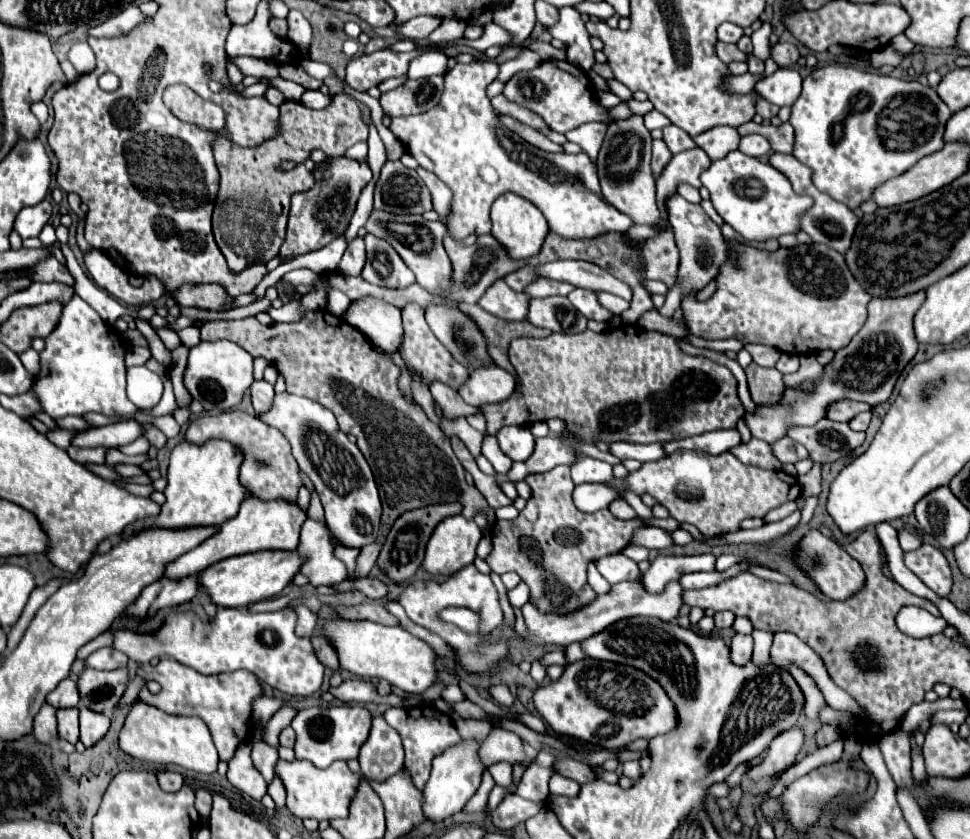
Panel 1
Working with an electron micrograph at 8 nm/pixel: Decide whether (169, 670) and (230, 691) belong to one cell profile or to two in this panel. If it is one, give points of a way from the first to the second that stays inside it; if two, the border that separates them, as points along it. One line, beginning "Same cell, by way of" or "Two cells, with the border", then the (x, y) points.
Same cell, by way of (229, 692)

